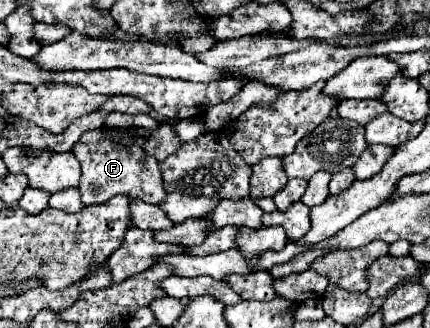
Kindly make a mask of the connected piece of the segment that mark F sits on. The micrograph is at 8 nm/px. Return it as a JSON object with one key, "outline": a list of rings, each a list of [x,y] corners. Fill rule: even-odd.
{"outline":[[[88,130],[88,134],[82,134],[82,138],[72,148],[74,156],[82,164],[82,178],[80,178],[80,194],[82,204],[104,204],[116,194],[128,194],[130,198],[140,198],[150,204],[160,204],[166,198],[164,180],[158,168],[158,162],[148,162],[148,158],[142,158],[140,146],[112,146],[100,130]]]}

